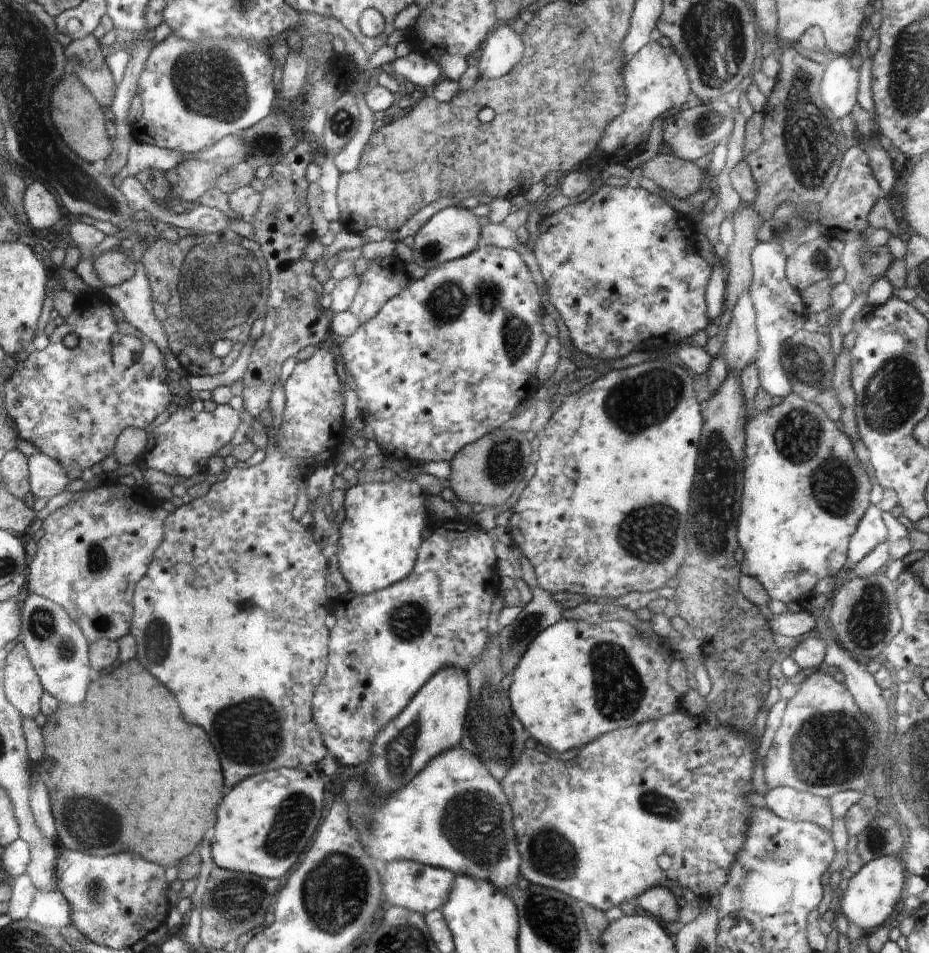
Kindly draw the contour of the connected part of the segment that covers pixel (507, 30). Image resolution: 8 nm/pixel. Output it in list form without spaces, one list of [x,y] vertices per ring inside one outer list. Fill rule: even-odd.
[[[511,24],[500,26],[488,36],[477,57],[479,74],[484,78],[498,78],[514,68],[524,55],[524,44]]]

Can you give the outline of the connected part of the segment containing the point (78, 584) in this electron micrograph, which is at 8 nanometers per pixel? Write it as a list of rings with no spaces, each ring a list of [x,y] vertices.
[[[123,480],[121,483],[111,486],[105,486],[100,483],[95,488],[90,488],[83,494],[79,494],[77,499],[70,502],[67,506],[52,512],[52,514],[44,514],[41,526],[45,530],[45,536],[37,544],[39,547],[37,555],[30,561],[31,580],[27,593],[44,596],[66,608],[68,613],[82,626],[91,643],[99,642],[100,640],[123,640],[132,631],[135,620],[135,595],[139,588],[140,580],[148,574],[148,570],[150,570],[150,566],[152,566],[152,562],[156,558],[156,550],[160,548],[160,544],[163,544],[167,538],[167,519],[171,516],[171,513],[168,510],[164,510],[161,504],[162,501],[156,498],[150,490],[137,488],[132,483],[127,483],[127,480]]]

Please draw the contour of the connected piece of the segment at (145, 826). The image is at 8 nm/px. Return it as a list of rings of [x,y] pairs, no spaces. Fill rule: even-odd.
[[[138,659],[120,663],[116,668],[116,672],[92,682],[86,704],[62,704],[60,712],[50,716],[48,724],[43,726],[47,750],[44,750],[43,769],[39,776],[52,792],[53,812],[63,848],[104,858],[132,850],[140,852],[152,862],[160,862],[165,868],[178,867],[188,852],[196,852],[208,830],[217,828],[218,806],[228,794],[224,788],[224,770],[208,732],[184,720],[184,712],[172,690],[168,690],[154,674],[150,674]],[[196,772],[200,776],[190,778]]]

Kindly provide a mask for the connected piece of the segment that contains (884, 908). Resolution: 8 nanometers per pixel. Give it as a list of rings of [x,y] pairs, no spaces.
[[[882,856],[866,863],[847,883],[848,886],[846,886],[842,900],[840,900],[842,915],[850,924],[857,925],[863,931],[879,928],[894,912],[894,906],[900,898],[902,884],[904,884],[904,868],[900,864],[900,858]]]

